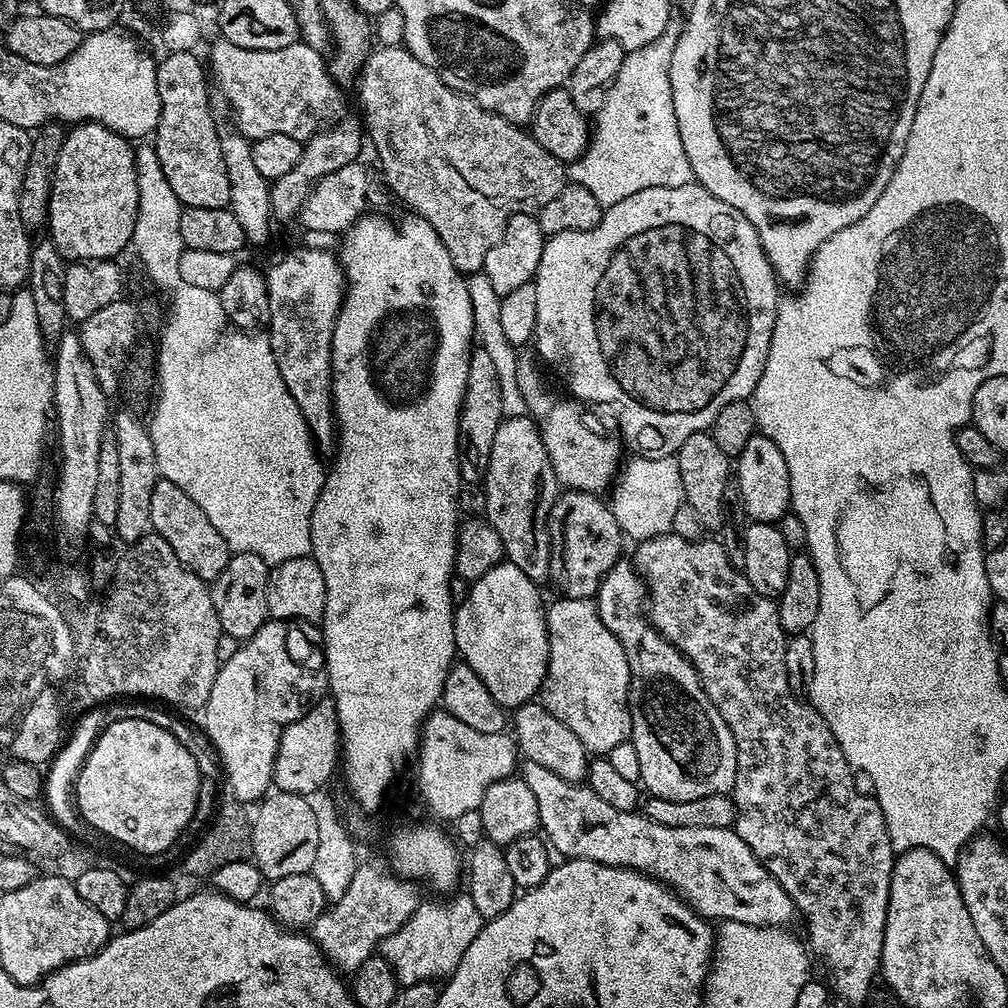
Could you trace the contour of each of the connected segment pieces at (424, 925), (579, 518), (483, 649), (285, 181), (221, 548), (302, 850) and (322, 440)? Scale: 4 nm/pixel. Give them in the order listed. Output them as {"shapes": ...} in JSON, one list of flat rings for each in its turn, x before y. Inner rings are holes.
{"shapes":[[[467,892,455,893,446,902,423,901,406,923,380,943,378,952,390,962,396,981,401,986,420,981,439,981,449,977,457,968,462,955,481,932,486,921,480,916]],[[564,490,557,495,548,515,548,530,552,537,552,553,548,580,561,597,586,600,595,597,602,578,622,559,620,552,626,537,620,531,611,507,595,492]],[[502,562,494,570,486,570,482,578,471,581,466,602,454,608,454,638,459,659,486,682,486,690,494,694,505,710,521,708,523,704,535,701,543,689,548,669,548,618,545,601,540,601,537,581,526,578,518,566]],[[345,115,343,118,329,123,327,126,314,133,309,140,303,141,304,149,302,158,298,158,294,170,282,178,271,181,268,197,272,203,272,215,277,221,288,220,299,213,300,208,306,202,312,187,326,174,334,174,342,170,342,166,353,163,360,152,360,143,365,143,366,132,361,121,352,116]],[[162,479,156,481,154,492,150,497,150,522,151,531,166,538,170,550,178,554,178,562,182,562,182,566,189,568,199,580,214,581,226,568,230,553,222,534,218,534,218,530,210,526,210,518,206,518,206,514,202,514,197,504,184,491,178,490,174,482]],[[276,790,265,795,264,799,259,801,257,808,260,809,251,817,250,856,259,868,263,879,271,882,278,878,286,878,290,874,310,873,314,854,317,853,318,827,307,796]],[[296,248,293,252,288,252,272,269,266,272,268,284,268,300,269,308,266,319,266,335,272,344,272,353,278,362,278,374,282,374,282,382,286,384,286,390,290,390,290,398,294,398,294,402,298,402,298,410,302,410,302,414,308,423,308,429,312,432,312,439,321,449,331,449,334,444,336,435,336,421,332,410,332,331,334,330,334,322,336,315,340,313,340,303,344,299,344,290,346,281,344,279,344,270,340,267,339,259,335,255,332,256,328,252,323,252,320,248]]]}

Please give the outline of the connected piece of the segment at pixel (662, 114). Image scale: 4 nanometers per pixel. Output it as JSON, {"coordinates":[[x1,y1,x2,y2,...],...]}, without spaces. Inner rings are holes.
{"coordinates":[[669,26,661,36,654,38,654,42,650,42,646,46,625,55,614,82,608,88,606,102,602,102,602,106,594,113,594,123,590,128,588,149,580,155,579,160,567,165,567,179,578,186,586,186,586,190,590,190,590,194,594,194,594,198,598,198,598,202,604,209,622,202,622,198,630,198,630,194,638,194,638,190,650,190,654,186,686,186,693,183,692,167,686,158,686,150,682,150,682,134,678,134,678,118,674,118,674,98,670,90,670,58,674,58,677,35,677,29]]}

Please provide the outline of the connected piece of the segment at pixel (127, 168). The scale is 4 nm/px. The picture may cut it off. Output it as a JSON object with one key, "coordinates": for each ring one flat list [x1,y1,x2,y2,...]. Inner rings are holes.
{"coordinates":[[89,122,67,129,52,175,47,235,65,261,111,260,132,242,137,214,136,156,124,136]]}

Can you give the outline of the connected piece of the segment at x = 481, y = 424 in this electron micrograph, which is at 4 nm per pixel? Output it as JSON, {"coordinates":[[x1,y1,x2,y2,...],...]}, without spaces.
{"coordinates":[[483,346,477,347,468,357,468,373,466,374,466,390,460,407,458,422,458,470,461,481,465,485,483,485,486,466,490,466,490,446,494,442,494,434,498,431,500,421,505,419,502,410,502,386,498,386,498,374,490,354,486,354]]}

